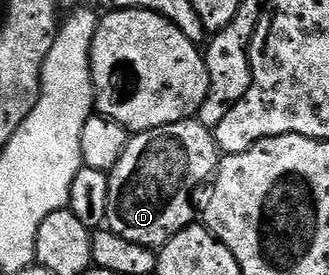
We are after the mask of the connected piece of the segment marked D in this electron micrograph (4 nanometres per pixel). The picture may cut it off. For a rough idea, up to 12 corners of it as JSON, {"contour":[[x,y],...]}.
{"contour":[[196,117],[135,132],[107,230],[153,249],[193,226],[222,152]]}

